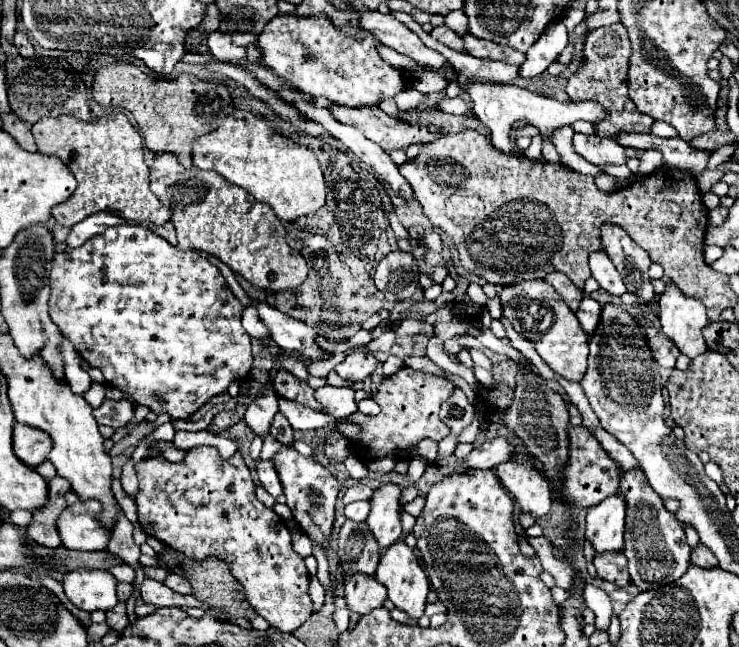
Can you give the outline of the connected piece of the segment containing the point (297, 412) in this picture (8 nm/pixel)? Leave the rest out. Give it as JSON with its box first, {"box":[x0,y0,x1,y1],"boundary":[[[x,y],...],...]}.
{"box":[278,397,334,431],"boundary":[[[282,397],[278,401],[278,411],[290,421],[292,429],[300,429],[300,431],[312,431],[312,429],[318,431],[318,429],[324,429],[330,423],[334,423],[334,419],[330,415],[308,409],[296,401],[288,401]]]}

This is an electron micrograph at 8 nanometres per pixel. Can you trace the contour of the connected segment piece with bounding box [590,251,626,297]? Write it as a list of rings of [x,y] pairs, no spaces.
[[[592,251],[590,253],[590,269],[592,269],[592,277],[608,293],[618,295],[618,297],[626,293],[626,285],[624,285],[620,273],[616,271],[614,263],[610,261],[610,257],[604,251]]]

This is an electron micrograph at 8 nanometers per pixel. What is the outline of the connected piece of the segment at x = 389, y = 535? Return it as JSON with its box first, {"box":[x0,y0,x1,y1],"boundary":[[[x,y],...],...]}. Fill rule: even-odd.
{"box":[366,483,402,549],"boundary":[[[384,483],[374,491],[374,495],[370,499],[372,511],[366,519],[366,523],[368,523],[370,531],[374,533],[374,537],[382,549],[392,545],[394,541],[398,541],[402,535],[400,495],[402,495],[400,485]]]}

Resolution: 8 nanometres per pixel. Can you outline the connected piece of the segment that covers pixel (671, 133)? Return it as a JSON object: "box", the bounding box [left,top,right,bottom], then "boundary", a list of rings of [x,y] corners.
{"box":[652,121,678,137],"boundary":[[[658,121],[652,125],[652,133],[658,135],[658,137],[678,137],[678,133],[676,133],[676,129],[672,125],[658,123]]]}

